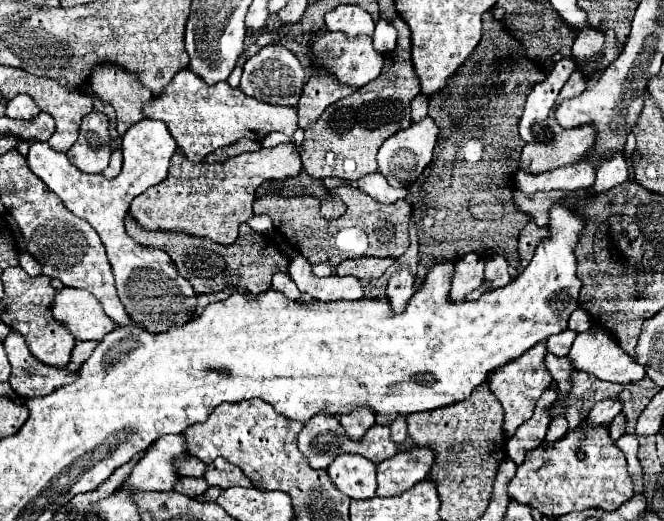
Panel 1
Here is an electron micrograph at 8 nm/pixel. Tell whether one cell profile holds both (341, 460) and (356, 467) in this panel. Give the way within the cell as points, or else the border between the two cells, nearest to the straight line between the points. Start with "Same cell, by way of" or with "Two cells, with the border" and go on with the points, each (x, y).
Same cell, by way of (351, 462)

